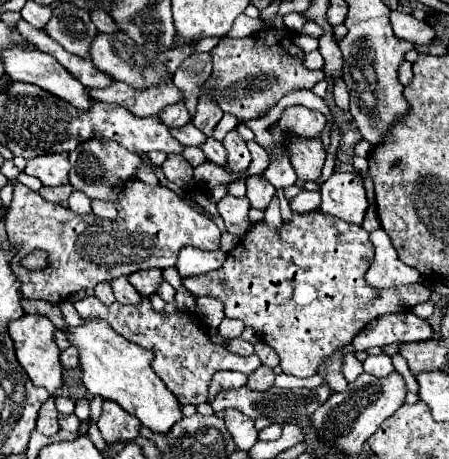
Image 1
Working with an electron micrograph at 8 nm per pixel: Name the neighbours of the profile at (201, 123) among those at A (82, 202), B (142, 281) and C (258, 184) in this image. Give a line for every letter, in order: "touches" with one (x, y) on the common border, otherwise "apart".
A: apart
B: apart
C: apart

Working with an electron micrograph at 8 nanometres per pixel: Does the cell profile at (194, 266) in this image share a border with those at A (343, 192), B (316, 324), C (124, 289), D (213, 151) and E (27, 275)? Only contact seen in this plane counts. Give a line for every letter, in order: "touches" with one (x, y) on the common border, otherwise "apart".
A: apart
B: touches (207, 271)
C: apart
D: apart
E: touches (193, 247)

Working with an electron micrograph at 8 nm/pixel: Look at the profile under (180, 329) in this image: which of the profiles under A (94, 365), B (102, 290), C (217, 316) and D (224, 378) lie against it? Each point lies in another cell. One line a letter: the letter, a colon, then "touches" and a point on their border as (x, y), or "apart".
A: touches (141, 347)
B: touches (103, 303)
C: touches (201, 319)
D: touches (218, 371)

